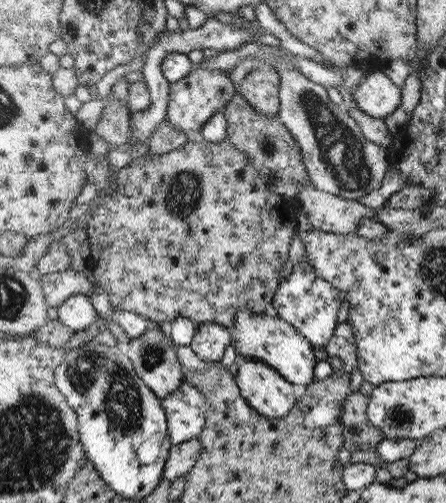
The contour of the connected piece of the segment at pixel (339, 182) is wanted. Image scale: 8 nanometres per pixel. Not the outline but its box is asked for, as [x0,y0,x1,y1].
[198,42,390,200]

